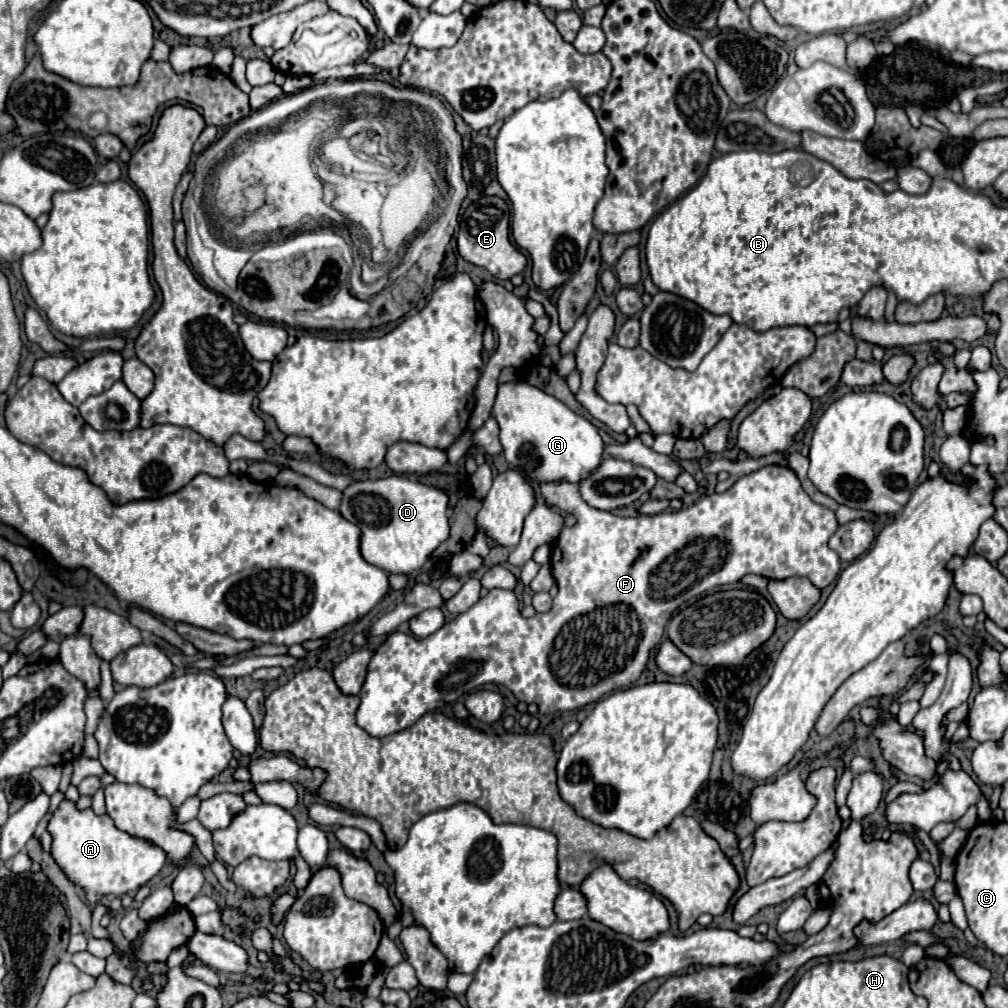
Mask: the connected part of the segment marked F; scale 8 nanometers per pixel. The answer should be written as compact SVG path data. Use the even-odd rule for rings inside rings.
M768 465L768 467L762 467L750 475L744 475L740 477L728 491L724 491L722 495L714 493L714 495L706 495L702 497L696 505L690 505L690 507L682 507L678 511L662 511L658 515L640 515L640 517L620 517L620 515L614 515L610 511L600 511L600 509L594 509L590 505L584 503L584 499L580 497L578 489L574 485L540 485L540 491L544 495L544 501L546 503L552 503L554 507L558 507L560 511L564 513L570 513L576 517L576 525L568 527L564 525L552 545L552 575L560 587L558 595L554 597L554 603L552 603L552 609L546 611L546 613L536 613L534 617L530 619L524 619L518 611L518 601L514 597L512 591L506 591L506 589L492 589L486 597L482 597L476 605L472 605L466 613L460 613L456 619L452 619L450 623L446 623L442 629L438 629L438 633L426 637L426 639L416 639L412 635L406 635L406 633L392 633L388 635L388 639L378 647L378 651L374 653L370 665L368 665L368 675L366 675L366 681L364 681L364 687L360 691L360 697L362 697L362 703L358 707L358 713L356 713L356 719L358 719L358 725L370 733L372 737L386 737L386 735L392 735L392 733L398 733L402 729L408 729L410 725L414 725L424 713L428 711L434 711L438 707L442 707L444 703L452 703L456 701L462 693L470 693L474 689L478 689L480 685L506 685L514 697L518 701L526 701L526 703L536 703L540 713L542 715L550 715L550 713L556 713L556 711L574 711L574 709L580 709L588 703L594 703L598 699L602 699L604 695L616 691L616 689L622 689L622 687L630 687L638 681L638 677L642 675L648 659L650 659L650 651L660 645L660 639L664 635L664 627L668 623L668 619L672 617L672 613L684 605L688 599L708 591L708 589L714 589L718 585L730 585L730 583L738 583L744 575L748 573L754 573L754 575L762 575L766 579L788 579L788 577L794 577L794 575L800 575L800 577L808 577L818 589L824 589L828 587L840 573L842 569L842 563L838 559L838 555L828 547L828 539L834 535L834 531L838 529L838 521L836 521L836 515L832 509L824 507L824 505L818 505L814 503L806 493L804 489L800 487L800 481L796 477L796 473L790 469L790 467L784 467L784 465Z

